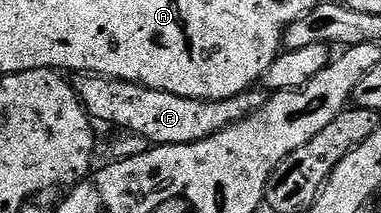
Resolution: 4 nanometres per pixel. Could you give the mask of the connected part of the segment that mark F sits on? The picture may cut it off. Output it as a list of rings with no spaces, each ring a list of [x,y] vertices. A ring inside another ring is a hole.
[[[89,74],[76,78],[79,79],[74,79],[73,82],[75,95],[79,97],[92,119],[99,121],[100,118],[103,122],[123,126],[119,128],[136,134],[139,138],[144,138],[147,143],[157,146],[189,144],[205,140],[260,110],[269,97],[266,89],[252,88],[237,96],[229,96],[221,100],[186,98],[154,90],[139,82],[126,82],[120,78],[104,78],[101,74]]]

